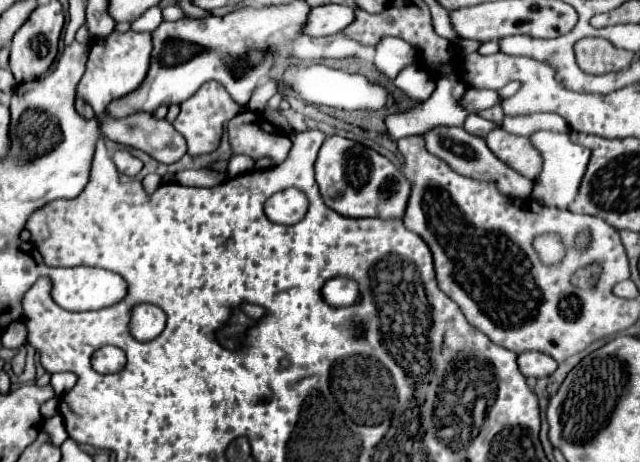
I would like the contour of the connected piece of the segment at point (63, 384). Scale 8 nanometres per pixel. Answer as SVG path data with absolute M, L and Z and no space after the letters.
M64 371L64 373L54 373L52 379L50 379L50 385L54 389L54 393L58 397L62 397L64 393L68 393L78 381L78 375L76 373L70 373L70 371Z

